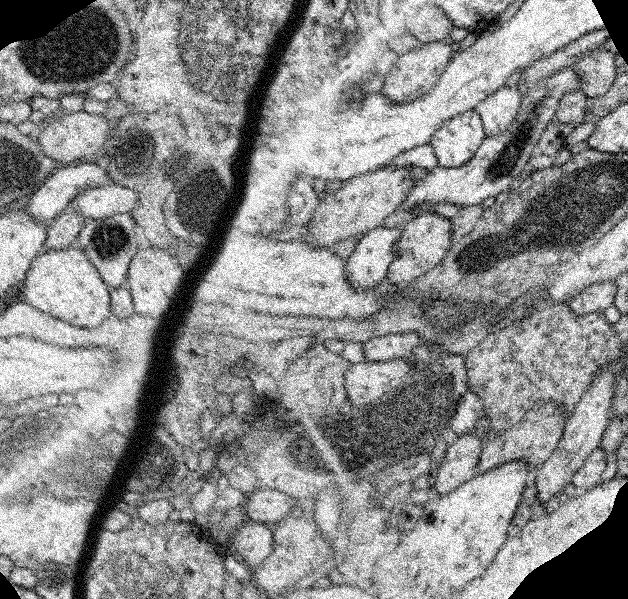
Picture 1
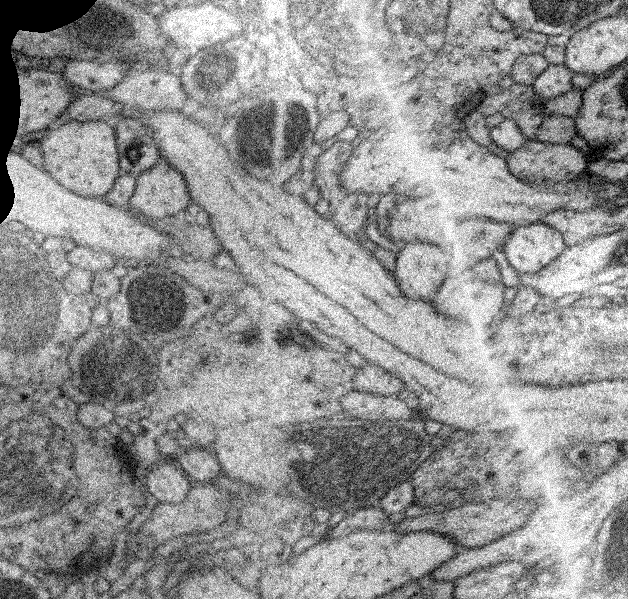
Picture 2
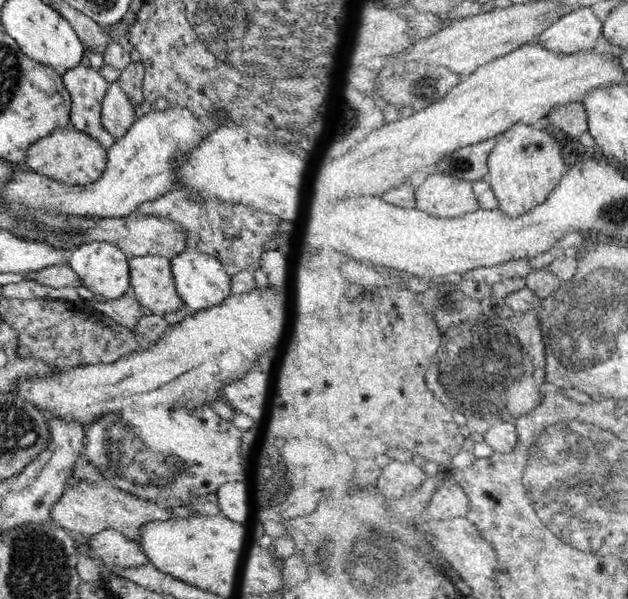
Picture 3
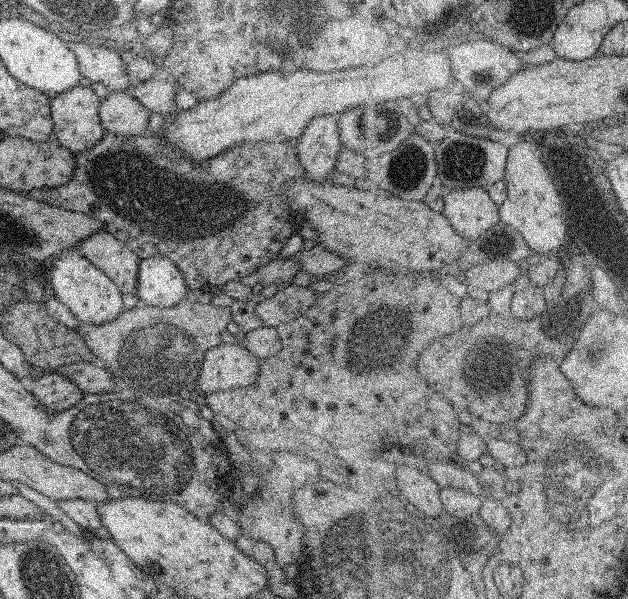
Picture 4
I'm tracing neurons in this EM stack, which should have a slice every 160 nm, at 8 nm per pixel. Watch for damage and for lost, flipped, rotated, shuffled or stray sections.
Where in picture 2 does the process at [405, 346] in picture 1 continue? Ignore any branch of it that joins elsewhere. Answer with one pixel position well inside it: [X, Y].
[374, 380]

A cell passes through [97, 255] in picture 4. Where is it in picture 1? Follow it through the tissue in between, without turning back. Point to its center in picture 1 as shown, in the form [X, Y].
[425, 239]

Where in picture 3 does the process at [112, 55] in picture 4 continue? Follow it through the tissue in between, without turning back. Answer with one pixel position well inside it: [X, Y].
[88, 32]

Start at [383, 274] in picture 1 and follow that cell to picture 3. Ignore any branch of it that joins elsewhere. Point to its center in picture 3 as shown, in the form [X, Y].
[199, 282]

